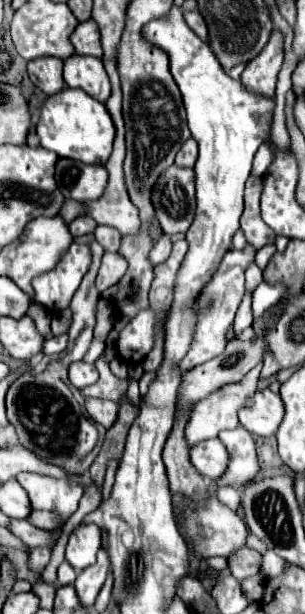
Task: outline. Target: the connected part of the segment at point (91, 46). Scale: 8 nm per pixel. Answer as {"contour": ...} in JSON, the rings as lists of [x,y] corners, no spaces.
{"contour":[[[88,19],[86,23],[80,23],[74,33],[70,35],[70,41],[74,45],[74,51],[78,55],[92,55],[92,57],[102,57],[102,47],[100,47],[100,33],[98,25],[94,19]]]}

